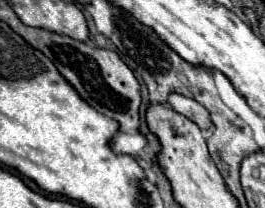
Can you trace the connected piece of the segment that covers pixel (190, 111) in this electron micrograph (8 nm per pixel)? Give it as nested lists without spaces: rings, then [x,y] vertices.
[[[169,94],[169,106],[179,112],[181,116],[193,120],[201,130],[207,130],[213,126],[211,118],[209,118],[209,112],[205,110],[205,106],[201,106],[199,102],[195,102],[193,98],[187,98],[187,96],[181,96],[181,94]]]

